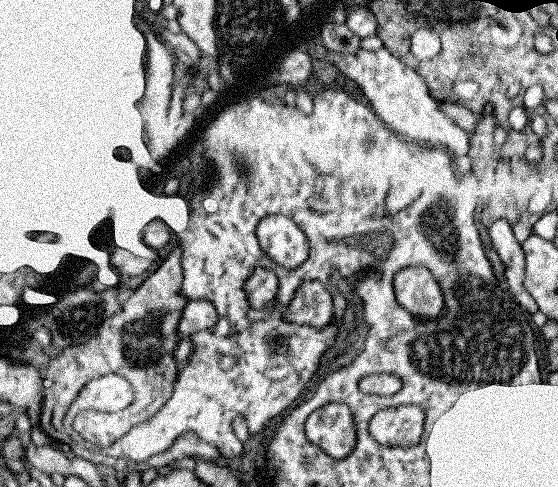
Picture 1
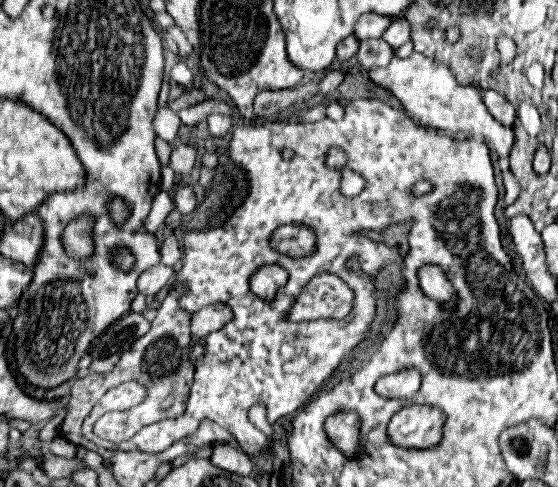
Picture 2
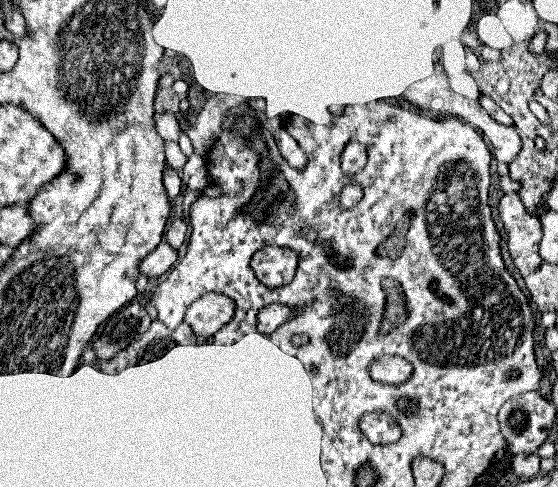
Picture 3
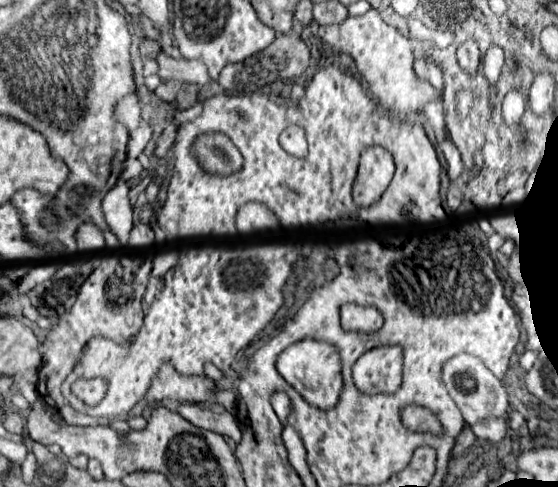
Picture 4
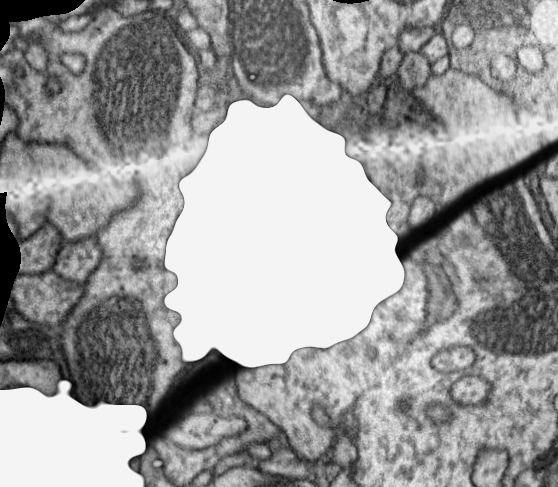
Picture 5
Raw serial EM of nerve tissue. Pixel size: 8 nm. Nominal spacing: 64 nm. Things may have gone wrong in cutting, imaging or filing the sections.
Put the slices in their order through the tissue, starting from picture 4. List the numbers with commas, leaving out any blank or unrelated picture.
4, 1, 2, 5, 3

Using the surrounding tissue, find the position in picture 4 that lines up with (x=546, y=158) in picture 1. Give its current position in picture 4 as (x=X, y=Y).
(x=525, y=107)

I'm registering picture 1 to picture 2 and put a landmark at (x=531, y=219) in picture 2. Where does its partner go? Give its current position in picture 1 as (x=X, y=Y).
(x=511, y=224)

